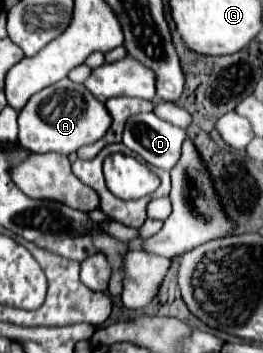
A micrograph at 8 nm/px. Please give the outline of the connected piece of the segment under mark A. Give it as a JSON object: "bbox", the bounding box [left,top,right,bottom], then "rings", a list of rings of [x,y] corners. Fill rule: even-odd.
{"bbox":[19,79,111,155],"rings":[[[63,79],[47,89],[35,93],[19,111],[19,143],[33,153],[61,153],[71,155],[83,145],[99,141],[111,127],[111,115],[101,101],[97,101],[85,85]]]}

